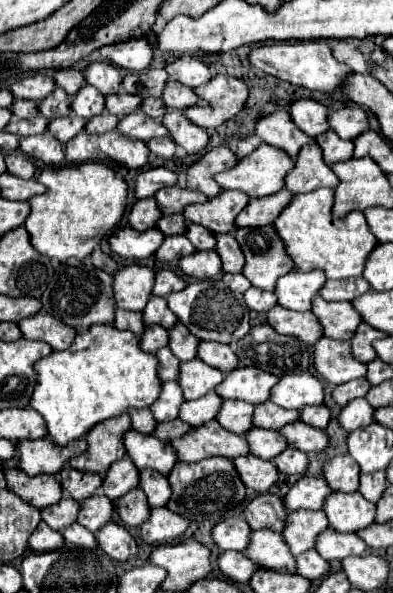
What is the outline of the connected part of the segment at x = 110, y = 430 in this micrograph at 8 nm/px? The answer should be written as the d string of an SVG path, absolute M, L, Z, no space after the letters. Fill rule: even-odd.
M128 414L92 426L92 430L86 434L86 452L82 456L74 456L69 465L81 471L104 474L112 462L124 458L122 434L126 430L130 430Z

